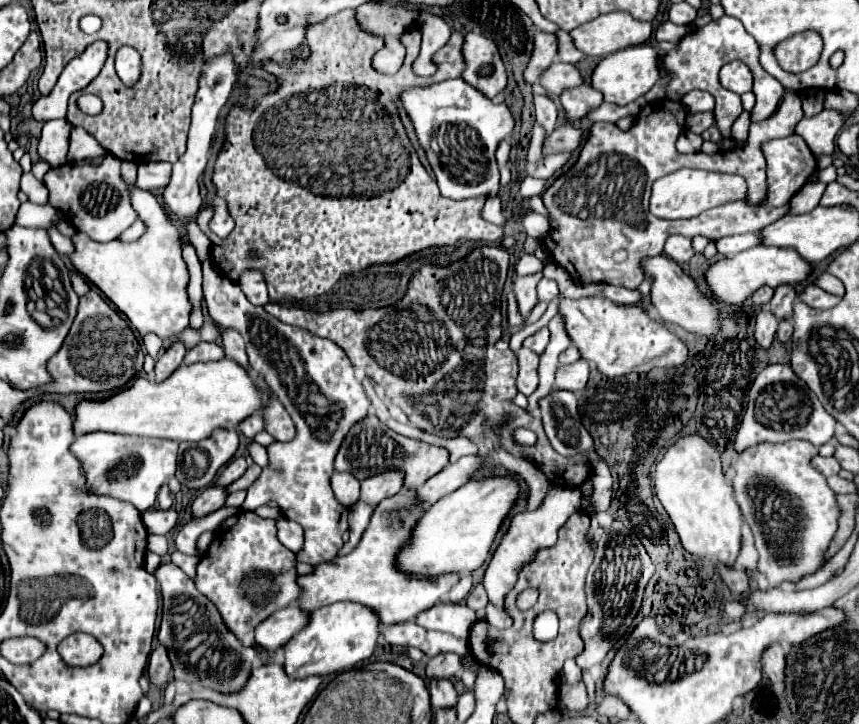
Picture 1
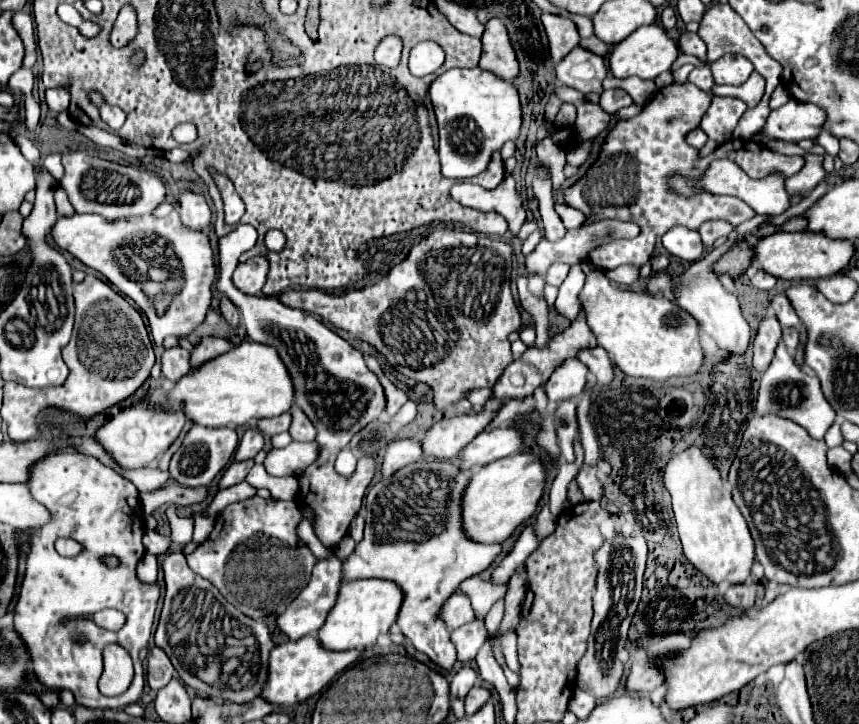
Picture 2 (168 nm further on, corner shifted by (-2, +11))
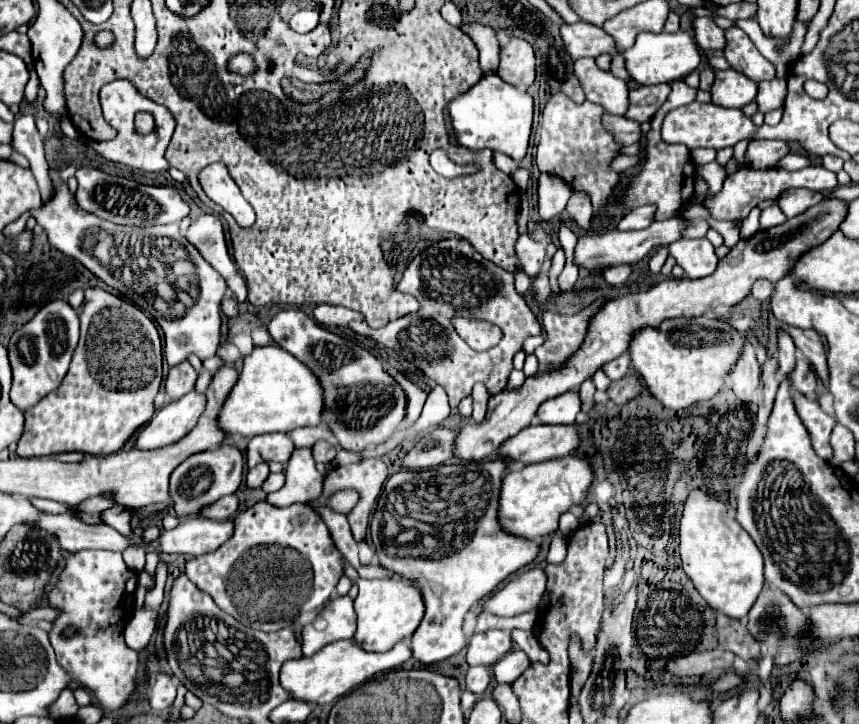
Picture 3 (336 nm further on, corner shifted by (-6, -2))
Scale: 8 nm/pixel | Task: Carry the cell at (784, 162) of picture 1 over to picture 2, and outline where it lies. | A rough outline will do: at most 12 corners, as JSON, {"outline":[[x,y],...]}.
{"outline":[[715,160],[697,184],[675,176],[683,196],[699,190],[743,198],[757,214],[791,204],[785,176],[751,179],[731,160]]}

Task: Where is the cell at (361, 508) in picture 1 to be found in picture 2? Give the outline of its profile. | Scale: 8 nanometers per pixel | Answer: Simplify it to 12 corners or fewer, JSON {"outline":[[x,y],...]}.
{"outline":[[319,560],[307,588],[279,614],[299,640],[317,632],[343,584],[341,562]]}

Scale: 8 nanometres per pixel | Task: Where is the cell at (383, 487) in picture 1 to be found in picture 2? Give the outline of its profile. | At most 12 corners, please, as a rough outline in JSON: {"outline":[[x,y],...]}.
{"outline":[[419,440],[389,444],[383,458],[383,478],[423,458]]}

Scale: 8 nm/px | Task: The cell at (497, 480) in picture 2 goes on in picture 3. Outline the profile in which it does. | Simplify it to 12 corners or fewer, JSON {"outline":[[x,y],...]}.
{"outline":[[577,455],[501,479],[499,527],[541,539],[583,505],[593,473]]}

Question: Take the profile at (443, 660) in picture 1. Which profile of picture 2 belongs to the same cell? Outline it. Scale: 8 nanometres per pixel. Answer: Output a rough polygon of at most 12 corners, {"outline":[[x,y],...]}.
{"outline":[[483,620],[453,630],[457,658],[469,662],[489,640]]}

